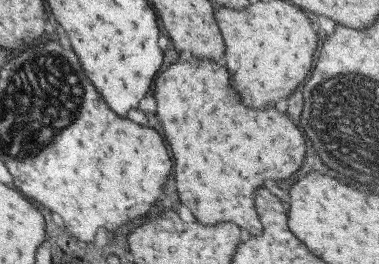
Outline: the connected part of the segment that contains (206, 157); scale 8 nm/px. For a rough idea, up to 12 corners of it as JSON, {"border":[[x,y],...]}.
{"border":[[227,68],[155,80],[179,200],[259,236],[253,194],[303,166],[275,108],[247,110]]}

